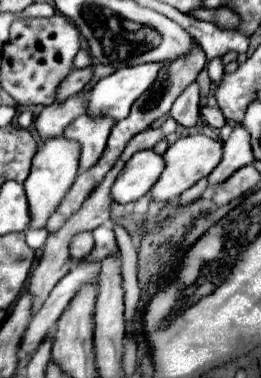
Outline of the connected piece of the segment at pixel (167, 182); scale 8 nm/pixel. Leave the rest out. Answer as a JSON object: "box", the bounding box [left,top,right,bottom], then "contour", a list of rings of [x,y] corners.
{"box":[150,134,222,202],"contour":[[[204,134],[186,136],[186,138],[176,140],[166,150],[164,158],[166,158],[166,168],[164,168],[162,176],[158,178],[158,184],[150,190],[150,196],[154,200],[160,200],[160,202],[174,200],[176,196],[180,196],[180,192],[184,192],[186,188],[196,184],[200,178],[206,178],[222,160],[222,142],[214,140],[214,138],[208,138]]]}

